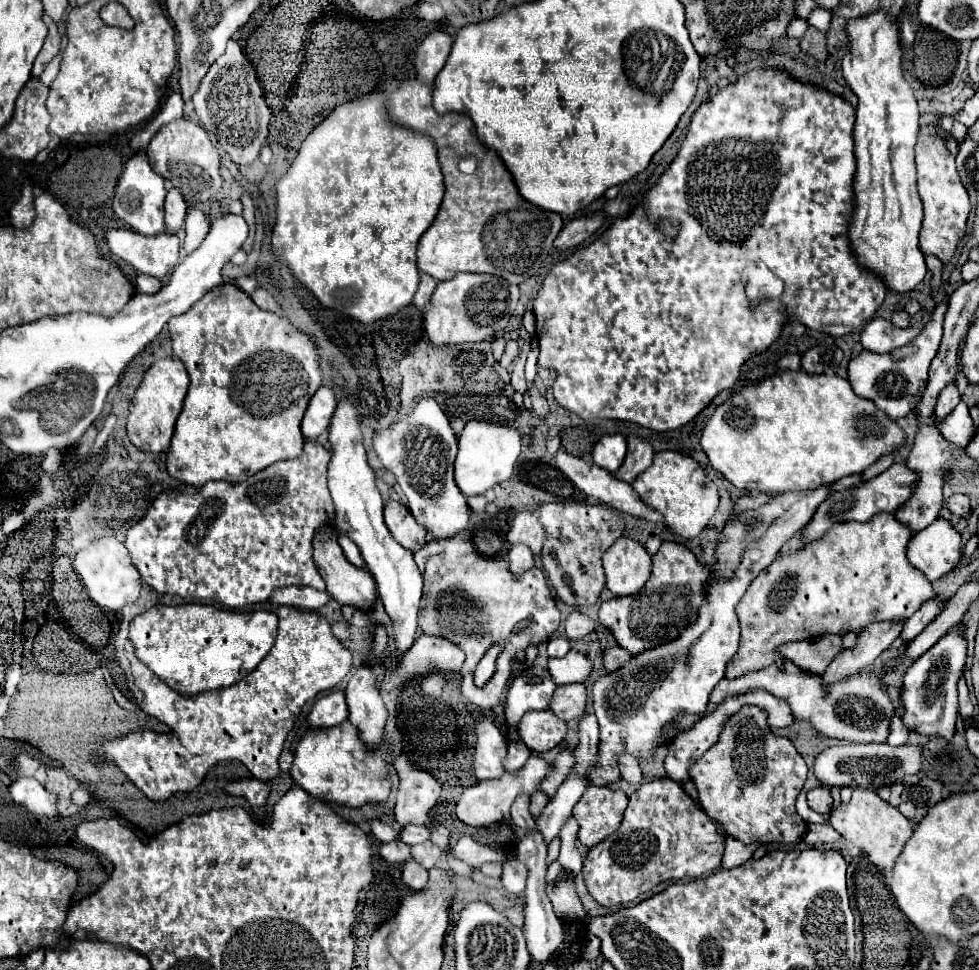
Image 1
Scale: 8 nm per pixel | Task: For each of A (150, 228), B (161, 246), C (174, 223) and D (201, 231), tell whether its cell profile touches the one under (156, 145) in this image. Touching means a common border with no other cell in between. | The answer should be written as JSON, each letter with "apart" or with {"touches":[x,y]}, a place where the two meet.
{"A":{"touches":[152,168]},"B":"apart","C":{"touches":[181,194]},"D":{"touches":[197,206]}}

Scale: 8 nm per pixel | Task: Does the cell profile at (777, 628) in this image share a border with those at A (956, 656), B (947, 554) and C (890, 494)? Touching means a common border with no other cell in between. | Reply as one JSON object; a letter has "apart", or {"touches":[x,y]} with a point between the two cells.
{"A":"apart","B":{"touches":[912,563]},"C":{"touches":[847,521]}}

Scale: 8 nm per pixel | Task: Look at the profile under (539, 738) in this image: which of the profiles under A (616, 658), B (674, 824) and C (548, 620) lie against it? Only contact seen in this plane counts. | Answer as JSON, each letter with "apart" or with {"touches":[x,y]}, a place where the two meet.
{"A":"apart","B":"apart","C":"apart"}

